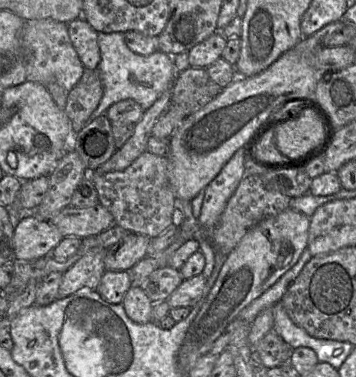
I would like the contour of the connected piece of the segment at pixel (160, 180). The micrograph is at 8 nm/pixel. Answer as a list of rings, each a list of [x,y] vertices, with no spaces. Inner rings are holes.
[[[145,151],[125,170],[107,173],[91,171],[90,179],[98,192],[99,203],[113,215],[115,225],[130,233],[154,238],[175,226],[172,215],[177,199],[169,182],[168,167],[167,156]]]

